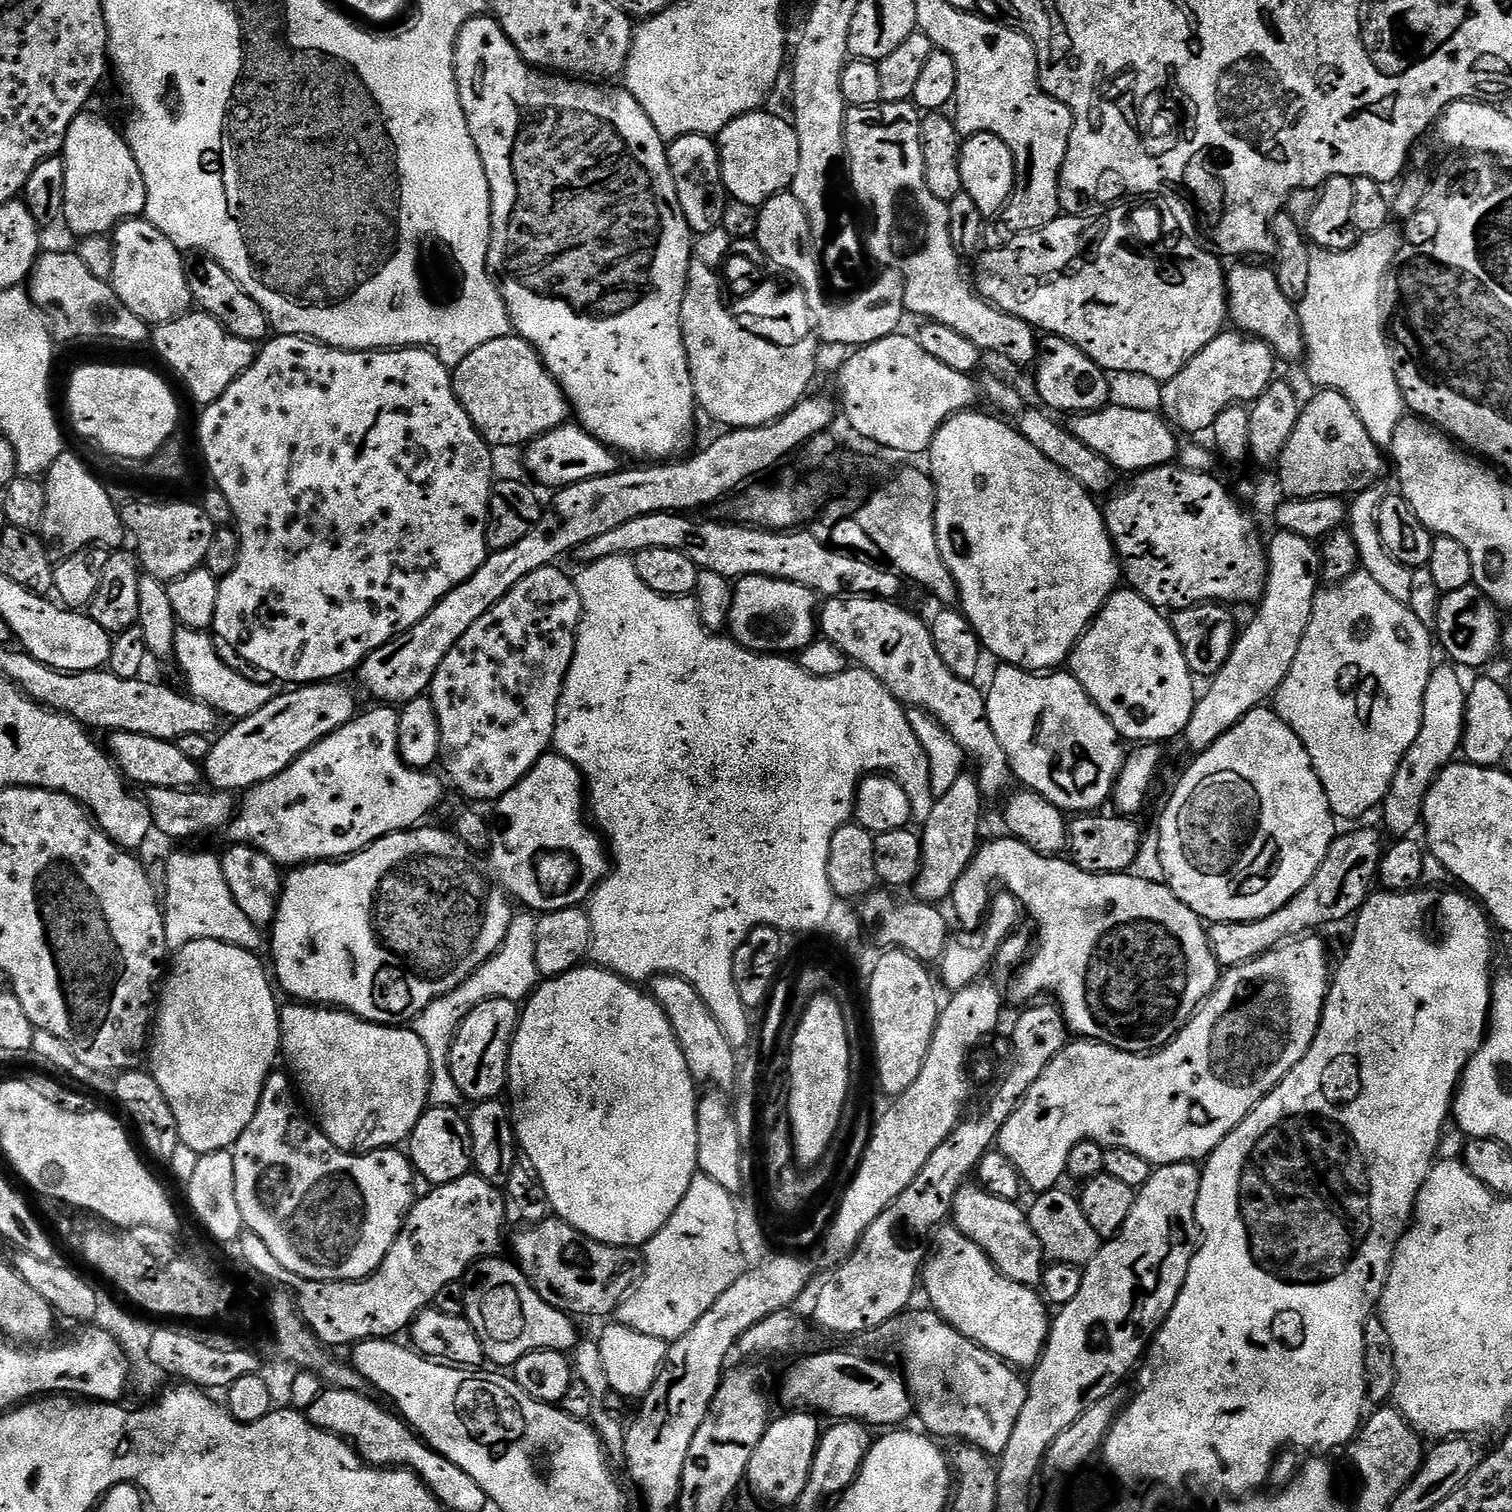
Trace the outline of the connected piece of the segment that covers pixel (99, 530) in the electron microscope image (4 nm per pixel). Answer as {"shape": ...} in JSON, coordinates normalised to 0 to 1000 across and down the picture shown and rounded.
{"shape":[[[44,298],[34,307],[29,316],[31,324],[31,336],[27,349],[32,361],[32,368],[40,372],[56,362],[68,361],[72,364],[80,363],[85,354],[81,342],[73,331],[71,322],[62,316],[55,306]]]}

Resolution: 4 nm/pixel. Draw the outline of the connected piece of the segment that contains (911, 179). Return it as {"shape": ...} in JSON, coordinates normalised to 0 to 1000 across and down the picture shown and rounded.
{"shape":[[[584,67],[578,69],[577,71],[561,71],[558,75],[558,97],[560,99],[560,109],[561,108],[561,114],[563,116],[563,124],[566,128],[565,132],[575,132],[578,136],[579,140],[579,153],[577,153],[577,167],[579,167],[580,175],[585,178],[589,179],[595,182],[595,185],[598,187],[598,202],[601,207],[603,206],[606,209],[611,209],[612,212],[617,214],[622,214],[623,216],[628,216],[628,218],[634,218],[634,221],[636,221],[638,224],[642,224],[642,226],[644,226],[644,229],[647,229],[651,233],[659,233],[661,235],[665,235],[669,241],[680,241],[685,241],[687,237],[687,220],[679,213],[676,213],[673,209],[669,209],[665,206],[661,206],[651,198],[646,193],[645,190],[638,183],[638,177],[636,175],[636,170],[631,165],[631,160],[628,157],[628,142],[627,141],[626,134],[620,131],[618,131],[618,128],[615,128],[615,126],[612,123],[612,115],[611,114],[611,108],[610,107],[610,94],[608,93],[608,80],[609,75],[605,69],[599,67],[597,69],[585,69]]]}

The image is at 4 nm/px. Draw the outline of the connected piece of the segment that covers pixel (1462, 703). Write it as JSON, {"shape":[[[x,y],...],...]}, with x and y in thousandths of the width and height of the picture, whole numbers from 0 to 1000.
{"shape":[[[950,438],[948,441],[943,451],[943,459],[940,464],[940,481],[938,483],[938,488],[935,488],[933,496],[930,496],[919,517],[919,522],[915,526],[915,545],[923,554],[933,554],[936,551],[934,550],[940,547],[942,531],[946,520],[953,509],[964,502],[968,491],[968,476],[971,469],[970,452],[966,450],[966,445],[960,438],[954,438]]]}

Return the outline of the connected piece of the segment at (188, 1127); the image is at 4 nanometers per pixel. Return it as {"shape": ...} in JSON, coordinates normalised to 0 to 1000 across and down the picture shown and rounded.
{"shape":[[[144,622],[126,623],[123,626],[118,627],[116,632],[113,633],[112,640],[110,641],[107,649],[107,653],[105,654],[104,669],[103,670],[102,679],[99,683],[99,692],[97,696],[97,701],[97,703],[101,703],[99,704],[100,710],[104,716],[104,718],[115,737],[115,742],[118,745],[119,756],[122,760],[125,759],[126,761],[128,762],[128,763],[151,761],[155,757],[156,753],[160,750],[160,747],[163,747],[163,745],[168,739],[168,737],[172,731],[175,716],[177,716],[177,712],[181,708],[180,703],[182,702],[183,698],[184,701],[186,698],[185,667],[184,663],[183,664],[182,657],[180,657],[181,649],[179,647],[178,641],[176,638],[176,641],[175,641],[175,638],[171,635],[172,634],[169,630],[163,630],[157,626],[152,626],[149,623],[144,623]]]}

